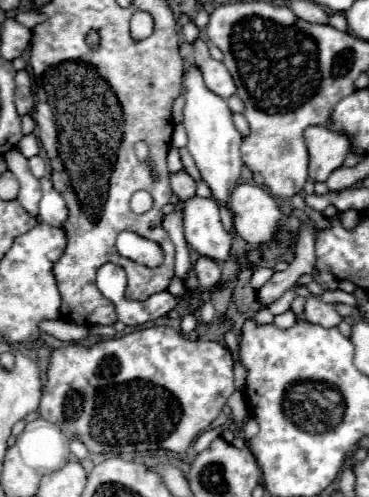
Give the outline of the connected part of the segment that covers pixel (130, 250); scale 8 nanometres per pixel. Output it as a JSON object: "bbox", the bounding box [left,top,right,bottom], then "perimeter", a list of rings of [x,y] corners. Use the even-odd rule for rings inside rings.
{"bbox":[117,232,139,260],"perimeter":[[[121,232],[117,236],[117,250],[119,250],[119,254],[129,258],[129,260],[137,260],[137,242],[139,242],[137,234]]]}

